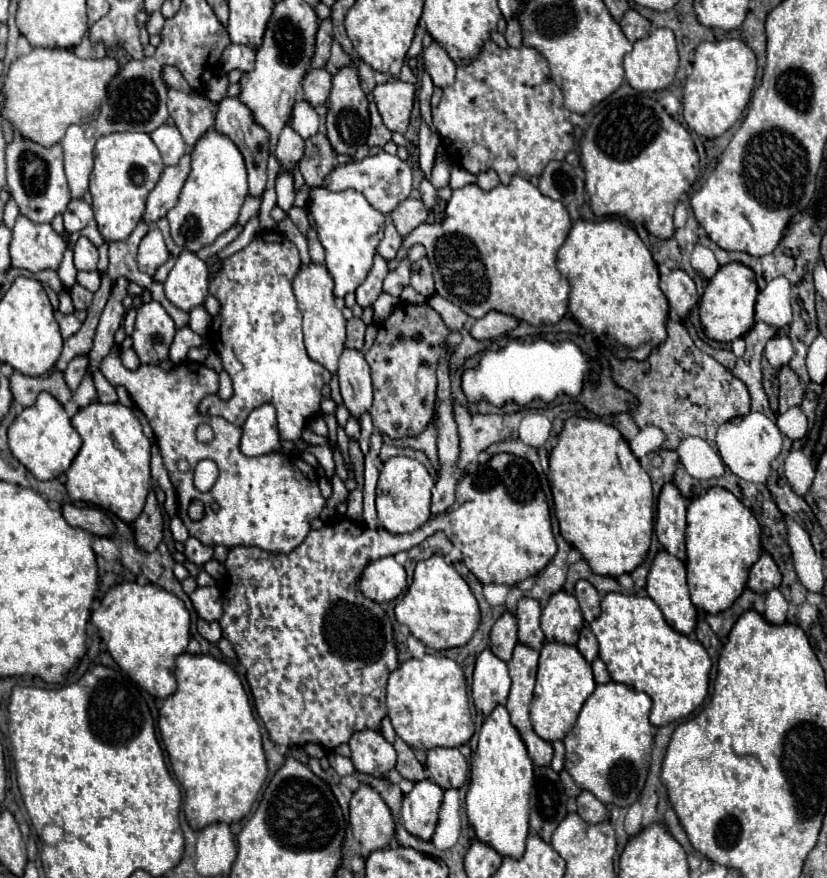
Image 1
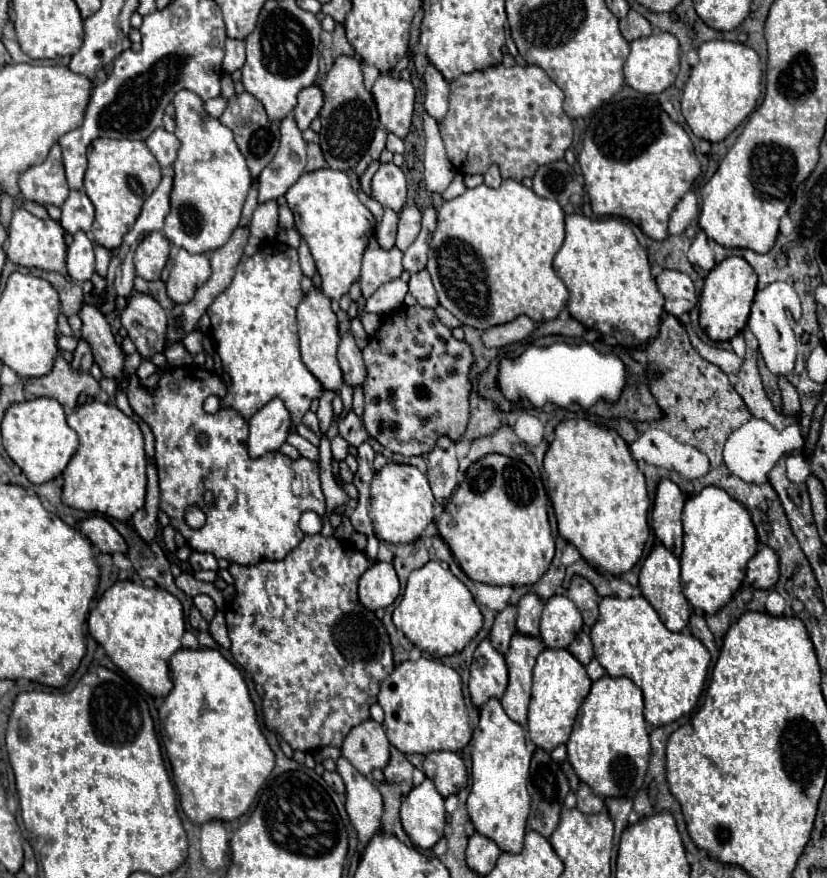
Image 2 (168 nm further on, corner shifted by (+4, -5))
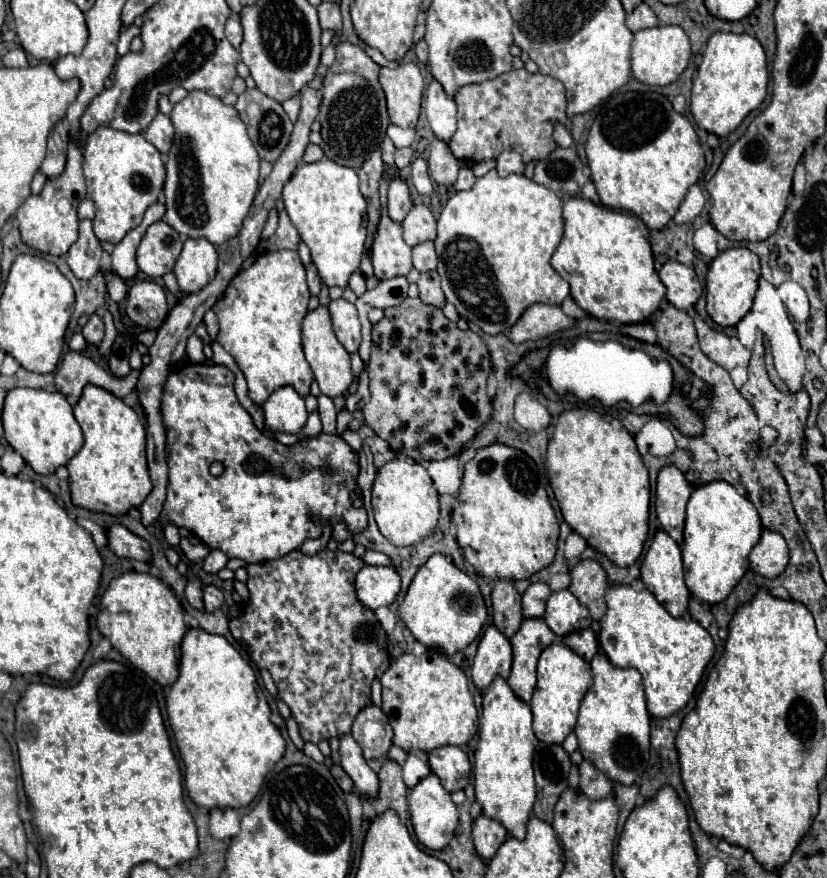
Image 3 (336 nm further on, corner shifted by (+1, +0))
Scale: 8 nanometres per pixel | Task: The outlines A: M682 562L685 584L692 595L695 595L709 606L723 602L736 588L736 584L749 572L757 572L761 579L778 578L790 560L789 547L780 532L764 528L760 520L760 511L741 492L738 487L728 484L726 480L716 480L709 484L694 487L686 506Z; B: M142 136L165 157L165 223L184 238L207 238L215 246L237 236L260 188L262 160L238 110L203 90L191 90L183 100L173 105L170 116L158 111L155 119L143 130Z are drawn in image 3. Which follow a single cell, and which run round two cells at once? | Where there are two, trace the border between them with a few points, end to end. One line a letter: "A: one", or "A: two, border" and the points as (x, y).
A: two, border (764, 528), (759, 539), (748, 553), (749, 571)
B: two, border (170, 116), (170, 122), (173, 127), (172, 140), (170, 148), (164, 156)

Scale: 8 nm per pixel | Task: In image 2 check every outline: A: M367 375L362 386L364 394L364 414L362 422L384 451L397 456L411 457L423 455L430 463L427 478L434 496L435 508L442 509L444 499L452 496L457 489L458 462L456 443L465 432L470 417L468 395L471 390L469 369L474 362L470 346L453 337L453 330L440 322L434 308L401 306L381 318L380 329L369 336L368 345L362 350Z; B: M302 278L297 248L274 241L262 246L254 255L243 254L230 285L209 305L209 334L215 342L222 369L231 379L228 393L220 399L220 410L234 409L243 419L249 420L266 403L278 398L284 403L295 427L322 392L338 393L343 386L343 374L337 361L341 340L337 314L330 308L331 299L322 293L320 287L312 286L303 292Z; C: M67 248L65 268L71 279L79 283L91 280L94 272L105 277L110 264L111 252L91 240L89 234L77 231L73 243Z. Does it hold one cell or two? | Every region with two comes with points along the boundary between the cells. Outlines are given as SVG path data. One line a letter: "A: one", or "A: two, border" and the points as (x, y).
A: two, border (455, 441), (447, 435), (441, 435), (435, 441), (432, 448), (424, 455)
B: two, border (304, 293), (296, 306), (297, 348), (303, 364), (319, 381), (324, 390)
C: two, border (95, 243), (93, 245), (95, 271)

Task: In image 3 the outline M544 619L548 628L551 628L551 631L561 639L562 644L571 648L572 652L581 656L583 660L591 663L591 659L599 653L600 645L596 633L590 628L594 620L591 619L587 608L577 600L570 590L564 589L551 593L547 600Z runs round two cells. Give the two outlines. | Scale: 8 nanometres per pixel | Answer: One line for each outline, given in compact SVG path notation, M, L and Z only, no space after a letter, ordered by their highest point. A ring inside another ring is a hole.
M568 589L553 591L547 600L544 619L559 639L566 634L591 627L589 611Z
M586 628L561 637L562 644L571 648L583 660L591 663L591 659L599 653L600 645L596 633Z

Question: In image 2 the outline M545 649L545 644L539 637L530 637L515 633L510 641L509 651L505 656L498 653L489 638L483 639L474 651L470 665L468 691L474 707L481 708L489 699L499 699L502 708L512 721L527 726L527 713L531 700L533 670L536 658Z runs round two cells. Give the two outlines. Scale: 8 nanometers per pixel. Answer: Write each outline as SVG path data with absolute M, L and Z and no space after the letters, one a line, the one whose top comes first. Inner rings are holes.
M515 633L505 655L509 681L502 699L502 708L512 721L527 726L527 713L531 700L533 670L536 658L545 649L539 637Z
M489 638L474 651L470 665L468 691L474 707L481 708L489 699L502 699L509 681L505 656L498 653Z

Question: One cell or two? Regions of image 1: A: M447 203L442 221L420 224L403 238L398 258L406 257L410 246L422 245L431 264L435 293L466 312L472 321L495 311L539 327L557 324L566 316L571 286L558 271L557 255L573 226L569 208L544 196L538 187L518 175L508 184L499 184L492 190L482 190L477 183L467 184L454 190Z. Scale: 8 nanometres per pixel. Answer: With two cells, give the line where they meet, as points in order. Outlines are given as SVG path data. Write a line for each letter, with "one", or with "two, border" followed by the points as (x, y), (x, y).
A: one

